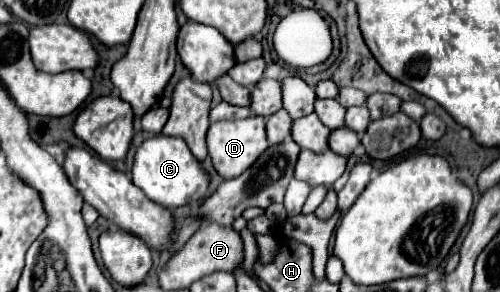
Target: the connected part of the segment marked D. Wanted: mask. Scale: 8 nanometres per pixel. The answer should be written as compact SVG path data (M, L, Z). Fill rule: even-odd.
M248 117L248 119L238 119L238 121L218 121L212 123L206 135L206 143L208 143L208 155L212 159L212 165L216 169L216 173L222 179L234 179L240 173L244 173L268 147L268 139L266 139L266 129L264 129L266 121L262 117Z

